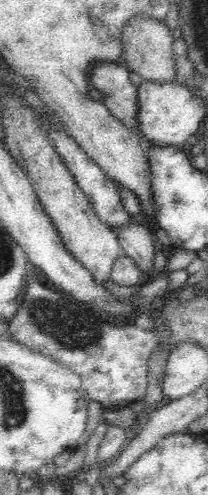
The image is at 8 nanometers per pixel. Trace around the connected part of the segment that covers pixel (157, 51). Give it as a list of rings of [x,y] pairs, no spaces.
[[[133,17],[124,26],[121,38],[121,63],[129,70],[136,72],[143,81],[162,83],[175,82],[176,70],[173,59],[173,37],[165,23],[151,21],[146,17]]]

